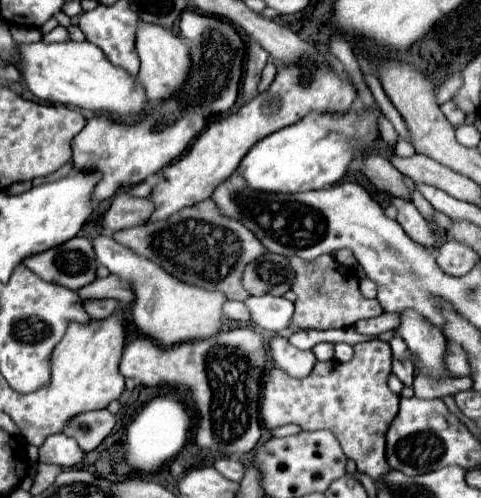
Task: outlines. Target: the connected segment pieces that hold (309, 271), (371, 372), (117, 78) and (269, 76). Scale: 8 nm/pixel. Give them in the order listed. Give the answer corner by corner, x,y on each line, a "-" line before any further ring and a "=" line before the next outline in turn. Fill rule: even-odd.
325,254
315,260
313,266
303,264
303,260
291,256
291,268
295,270
295,282
291,290
297,294
295,300
295,316
291,326
313,328
313,330
331,330
331,328
349,328
357,320
373,318
383,312
377,300
369,300
359,292
359,278
353,270
341,266
335,254
=
367,340
353,346
355,354
349,362
317,362
311,376
303,380
295,380
279,368
273,368
265,374
265,388
261,396
261,420
267,428
277,428
283,424
297,424
303,430
331,430
339,440
347,458
357,462
357,470
367,474
373,482
379,482
389,468
385,458
385,432
399,410
399,398
389,390
387,380
391,374
391,348
387,342
381,340
=
35,42
35,44
17,44
19,54
19,70
23,74
23,80
27,88
45,102
51,104
67,104
87,110
101,110
101,112
115,112
119,116
127,114
139,114
145,108
145,96
141,88
135,88
135,76
125,72
119,66
113,66
105,56
103,50
97,48
91,42
63,42
63,44
47,44
47,42
=
269,60
267,66
263,68
263,76
261,76
261,82
259,82
259,92
263,92
263,90
269,88
269,84
271,84
273,78
275,78
275,74
277,74
277,68
275,68
275,64

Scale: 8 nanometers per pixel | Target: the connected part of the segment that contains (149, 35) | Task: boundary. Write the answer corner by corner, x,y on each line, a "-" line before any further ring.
139,20
135,34
135,48
141,58
141,70
137,74
137,82
143,86
147,102
163,100
169,94
175,94
179,90
179,84
183,84
183,80
187,78
187,68
191,66
187,42
163,26

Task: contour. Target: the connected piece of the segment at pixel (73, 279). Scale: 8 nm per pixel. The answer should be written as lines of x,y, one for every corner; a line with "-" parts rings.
75,236
65,244
27,256
23,264
47,282
79,290
95,280
95,252
87,238

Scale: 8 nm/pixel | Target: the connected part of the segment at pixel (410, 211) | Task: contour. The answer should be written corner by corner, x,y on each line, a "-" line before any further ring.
393,198
393,204
397,206
399,214
397,214
397,222
401,224
401,228
405,230
405,234
425,246
425,248
433,248
433,244
437,242
437,236
433,232
433,228
429,226
429,222
419,214
419,210
413,206
413,202
401,200
401,198

